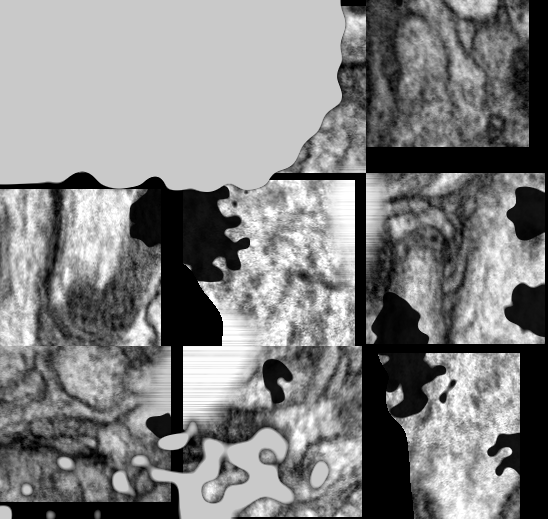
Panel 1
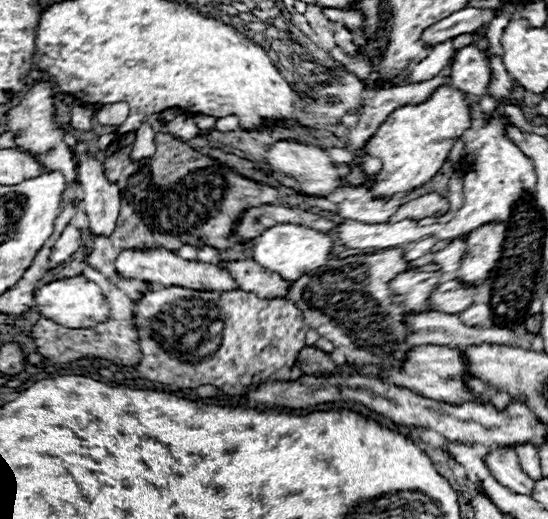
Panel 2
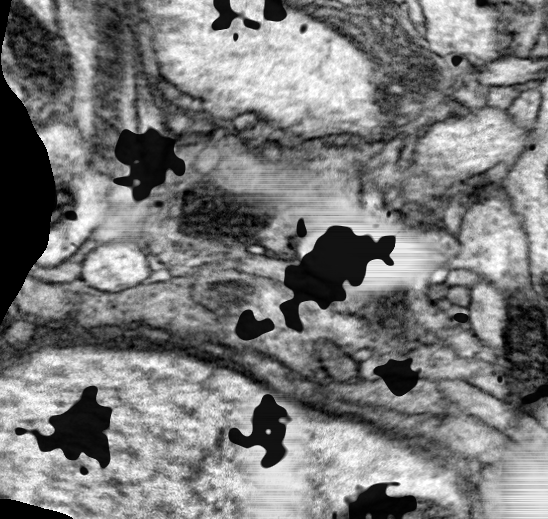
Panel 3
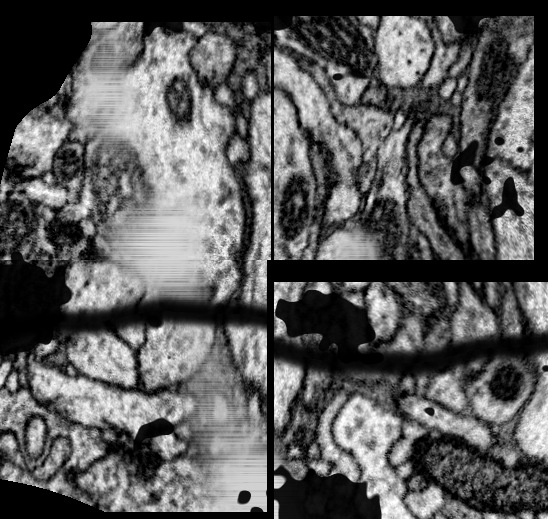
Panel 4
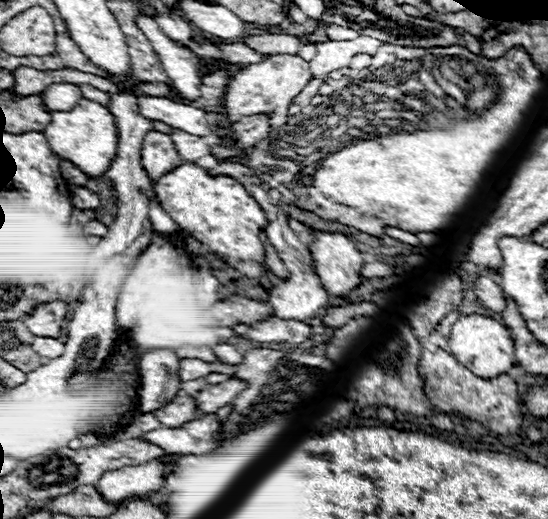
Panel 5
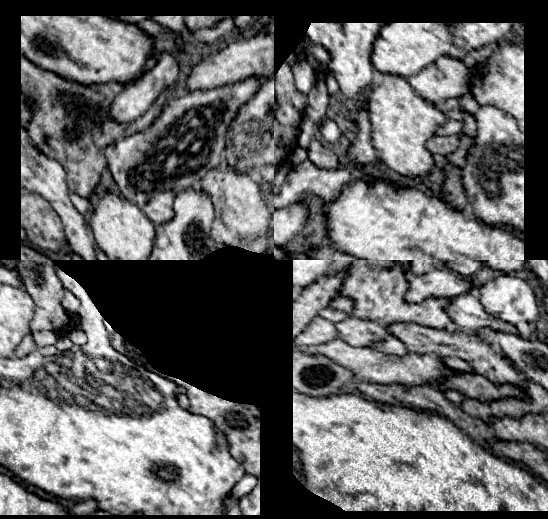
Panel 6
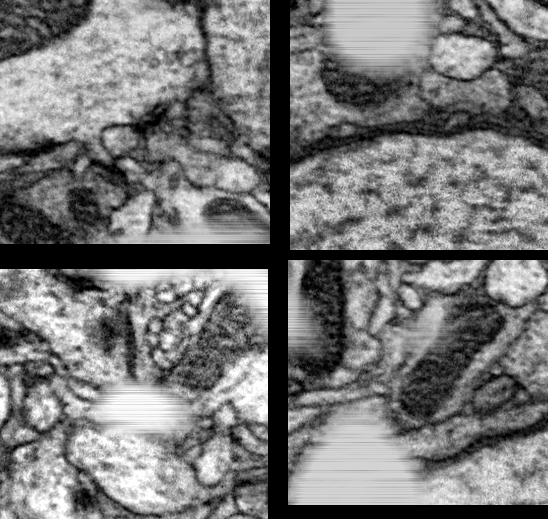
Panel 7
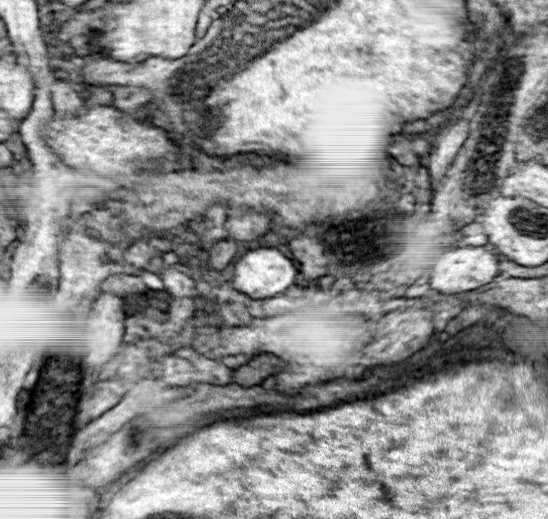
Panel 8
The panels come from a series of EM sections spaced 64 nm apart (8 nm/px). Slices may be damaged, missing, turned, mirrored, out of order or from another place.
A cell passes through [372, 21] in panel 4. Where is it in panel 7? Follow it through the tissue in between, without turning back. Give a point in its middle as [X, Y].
[456, 0]

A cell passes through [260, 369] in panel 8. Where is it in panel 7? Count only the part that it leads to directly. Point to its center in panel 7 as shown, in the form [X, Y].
[490, 395]

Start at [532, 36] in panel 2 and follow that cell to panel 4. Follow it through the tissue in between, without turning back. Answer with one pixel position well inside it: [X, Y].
[96, 351]

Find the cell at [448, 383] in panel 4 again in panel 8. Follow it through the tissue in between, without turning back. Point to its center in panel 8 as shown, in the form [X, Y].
[102, 397]

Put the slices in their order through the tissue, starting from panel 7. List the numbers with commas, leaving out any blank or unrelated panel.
7, 2, 5, 3, 8, 1, 6, 4

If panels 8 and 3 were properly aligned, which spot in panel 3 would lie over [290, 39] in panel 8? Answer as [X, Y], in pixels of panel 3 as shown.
[310, 18]

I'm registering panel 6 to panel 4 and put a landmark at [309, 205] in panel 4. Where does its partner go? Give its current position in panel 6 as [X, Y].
[47, 65]

